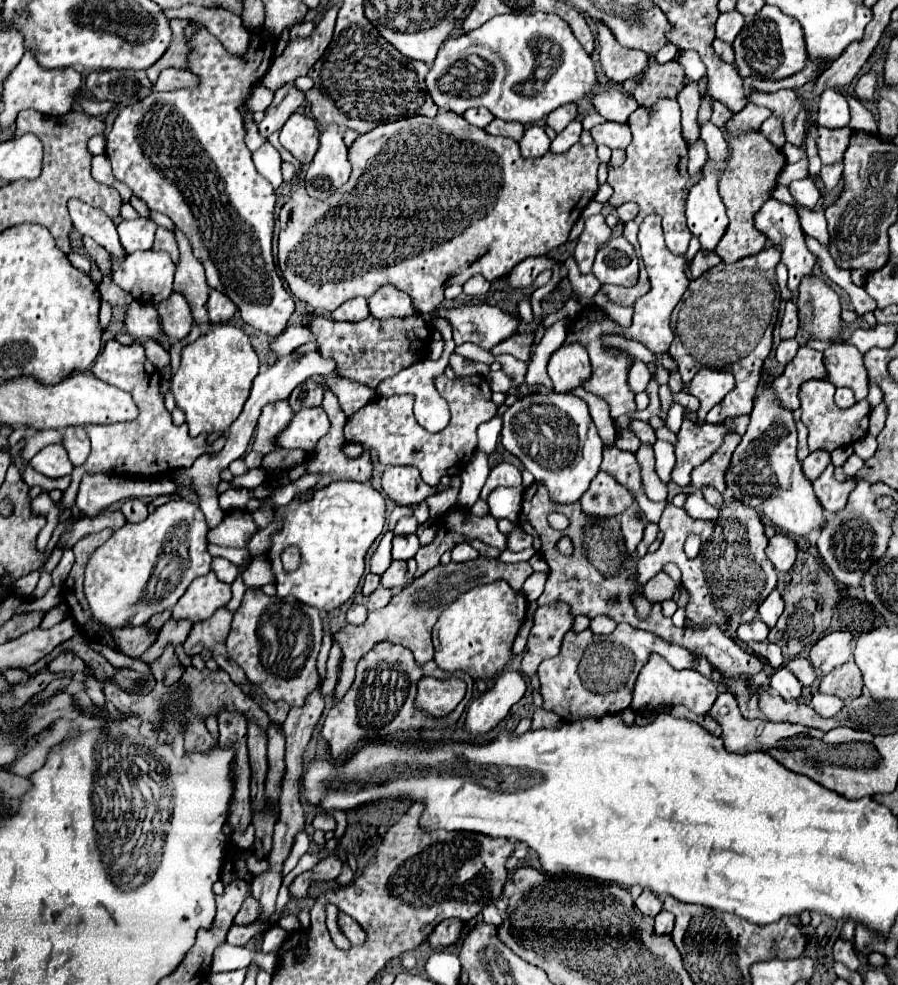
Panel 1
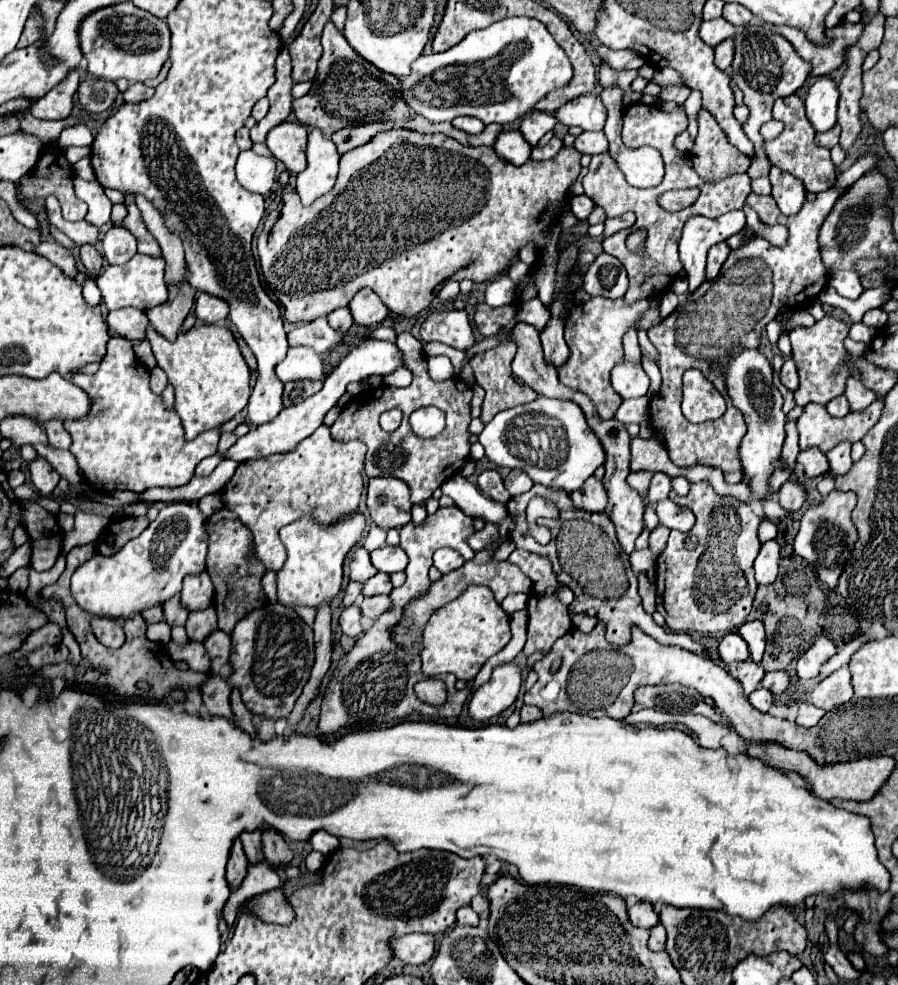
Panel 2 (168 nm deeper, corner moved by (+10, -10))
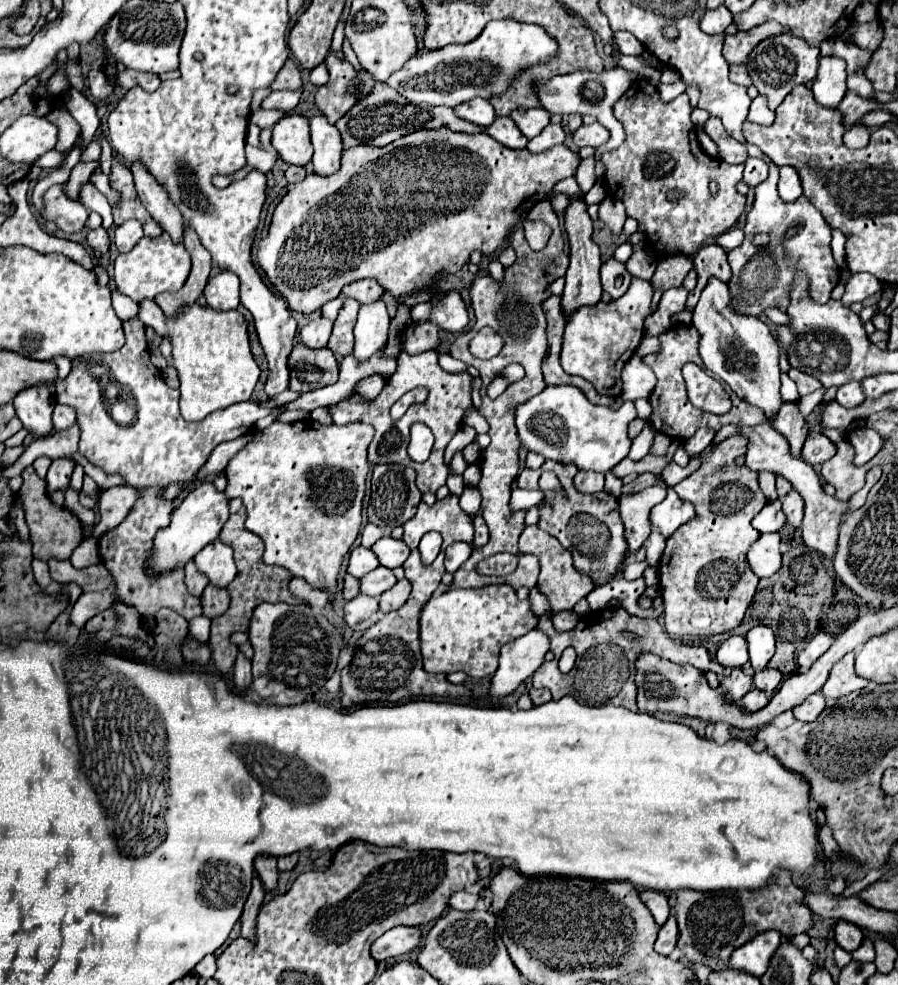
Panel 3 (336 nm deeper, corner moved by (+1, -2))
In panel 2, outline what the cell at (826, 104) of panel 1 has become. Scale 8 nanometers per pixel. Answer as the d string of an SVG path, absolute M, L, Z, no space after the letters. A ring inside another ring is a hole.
M819 77L807 91L805 109L807 117L817 133L831 129L837 123L837 83L829 77Z

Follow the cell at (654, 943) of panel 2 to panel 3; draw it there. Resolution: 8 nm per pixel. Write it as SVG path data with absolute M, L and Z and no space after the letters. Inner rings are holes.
M670 915L668 921L658 931L658 939L656 939L654 949L660 955L670 955L672 949L676 947L676 941L678 941L678 923L676 923L676 917Z

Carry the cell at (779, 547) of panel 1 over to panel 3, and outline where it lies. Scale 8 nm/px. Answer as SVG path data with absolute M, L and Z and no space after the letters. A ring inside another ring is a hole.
M766 533L748 551L748 563L758 577L770 577L782 567L780 555L780 533Z

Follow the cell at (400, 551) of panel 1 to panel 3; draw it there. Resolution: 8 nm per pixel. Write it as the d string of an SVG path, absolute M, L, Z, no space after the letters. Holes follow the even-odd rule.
M382 537L378 543L372 545L372 551L378 555L380 565L388 569L396 569L404 565L404 561L410 555L410 547L406 547L404 541L398 541L394 537Z

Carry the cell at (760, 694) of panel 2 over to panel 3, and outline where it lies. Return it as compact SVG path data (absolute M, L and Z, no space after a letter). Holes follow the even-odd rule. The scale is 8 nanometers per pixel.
M752 689L744 699L742 699L742 705L748 709L748 711L758 711L762 707L766 707L768 703L768 695L764 691L758 691L758 689Z

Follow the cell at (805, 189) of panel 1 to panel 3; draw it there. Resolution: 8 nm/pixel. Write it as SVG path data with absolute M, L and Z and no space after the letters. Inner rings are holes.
M782 167L780 169L780 181L778 181L778 193L786 203L792 203L794 199L798 199L802 195L802 179L798 175L798 171L794 171L792 167Z

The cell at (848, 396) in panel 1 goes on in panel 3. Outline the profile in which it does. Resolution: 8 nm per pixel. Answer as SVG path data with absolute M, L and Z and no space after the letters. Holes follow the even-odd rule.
M858 381L854 383L846 383L838 389L836 393L836 401L846 407L846 409L852 409L852 407L858 407L862 401L864 401L864 393L862 393L862 387Z

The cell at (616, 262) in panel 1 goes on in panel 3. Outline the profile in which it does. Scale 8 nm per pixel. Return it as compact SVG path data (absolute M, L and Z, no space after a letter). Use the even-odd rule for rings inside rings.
M608 259L602 263L600 277L602 277L604 291L608 291L612 295L612 299L622 297L632 283L632 275L628 273L626 263L616 261L616 259Z

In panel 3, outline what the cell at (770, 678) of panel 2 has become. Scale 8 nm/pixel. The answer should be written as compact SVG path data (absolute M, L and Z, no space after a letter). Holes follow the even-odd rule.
M766 667L766 669L758 669L758 671L754 671L754 669L748 669L748 671L754 675L754 687L766 691L768 695L772 695L784 679L784 675L778 669L768 669Z

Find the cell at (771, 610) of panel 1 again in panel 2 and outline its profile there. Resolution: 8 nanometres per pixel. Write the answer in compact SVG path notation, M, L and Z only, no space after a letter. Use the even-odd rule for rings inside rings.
M749 621L745 625L741 625L741 629L737 631L747 647L749 647L749 655L751 655L751 661L759 663L761 657L763 657L763 651L765 651L765 631L763 631L763 623L761 621Z

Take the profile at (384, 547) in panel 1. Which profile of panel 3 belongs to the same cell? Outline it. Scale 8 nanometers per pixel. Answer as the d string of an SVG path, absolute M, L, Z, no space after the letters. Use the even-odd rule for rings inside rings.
M356 547L350 555L350 565L348 565L348 573L362 579L366 573L370 573L372 569L376 569L380 563L378 563L378 557L374 555L372 549L366 549L366 547Z

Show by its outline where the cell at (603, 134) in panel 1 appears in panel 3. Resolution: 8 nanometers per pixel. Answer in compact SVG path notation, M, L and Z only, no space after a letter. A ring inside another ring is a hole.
M594 123L594 125L582 125L576 133L574 133L574 143L576 147L600 147L608 141L610 133L606 127L602 127L600 123Z

